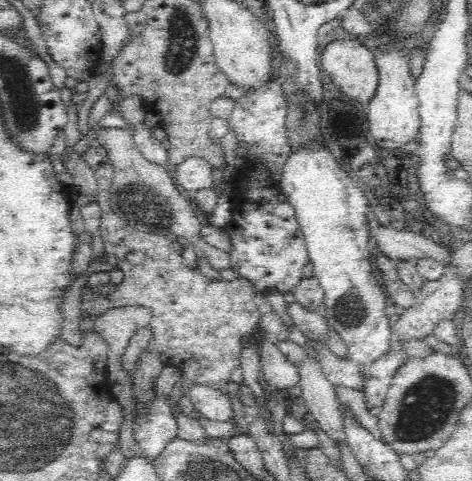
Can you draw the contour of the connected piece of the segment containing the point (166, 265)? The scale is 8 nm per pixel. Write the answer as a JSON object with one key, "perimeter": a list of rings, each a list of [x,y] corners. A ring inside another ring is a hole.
{"perimeter":[[[88,147],[84,159],[98,182],[100,229],[106,251],[112,255],[125,277],[118,288],[105,286],[97,295],[89,293],[86,286],[82,294],[82,314],[99,316],[109,308],[127,305],[152,310],[150,326],[154,329],[154,337],[148,348],[160,354],[164,366],[174,366],[180,374],[184,374],[185,394],[176,405],[185,415],[195,416],[193,403],[187,395],[189,388],[193,384],[206,384],[215,389],[225,385],[233,369],[240,365],[240,352],[245,340],[259,327],[262,314],[253,302],[252,284],[246,279],[209,280],[207,276],[186,267],[182,257],[173,249],[173,238],[133,230],[111,205],[114,176],[107,156],[102,157],[95,149]],[[136,252],[142,252],[145,258],[141,264],[133,265],[127,261],[127,256]]]}

